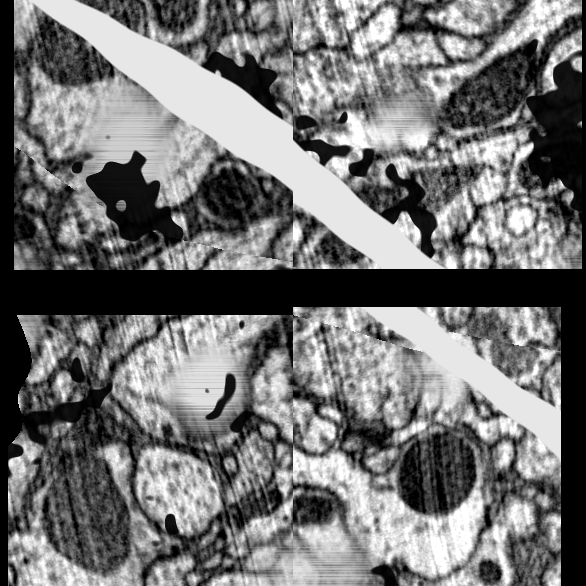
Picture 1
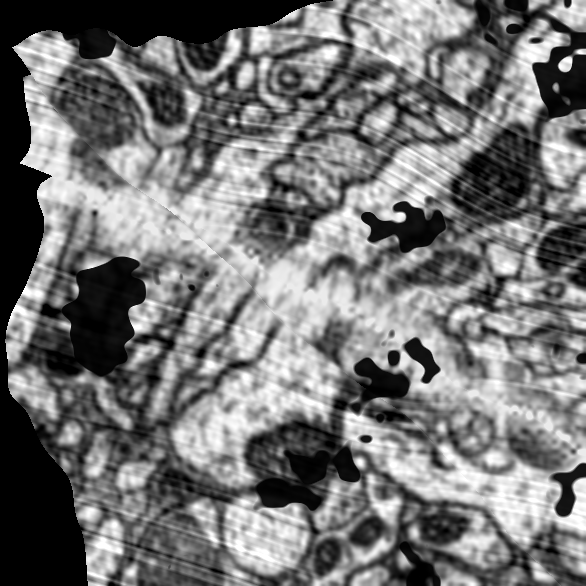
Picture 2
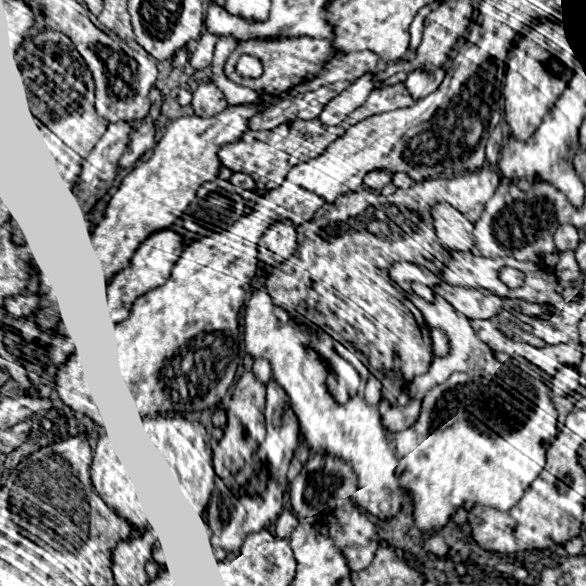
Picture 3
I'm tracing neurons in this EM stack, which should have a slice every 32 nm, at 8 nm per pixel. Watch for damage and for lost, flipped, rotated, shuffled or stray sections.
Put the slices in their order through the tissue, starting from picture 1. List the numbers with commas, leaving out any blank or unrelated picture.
1, 3, 2

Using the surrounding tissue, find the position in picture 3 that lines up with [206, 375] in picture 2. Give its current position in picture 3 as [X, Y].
[116, 308]

